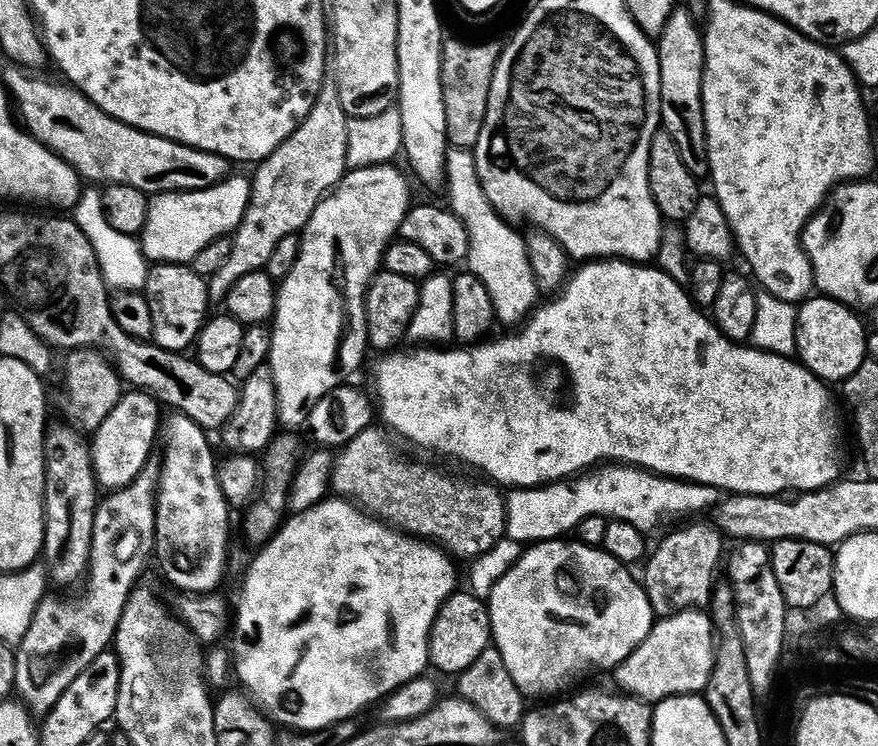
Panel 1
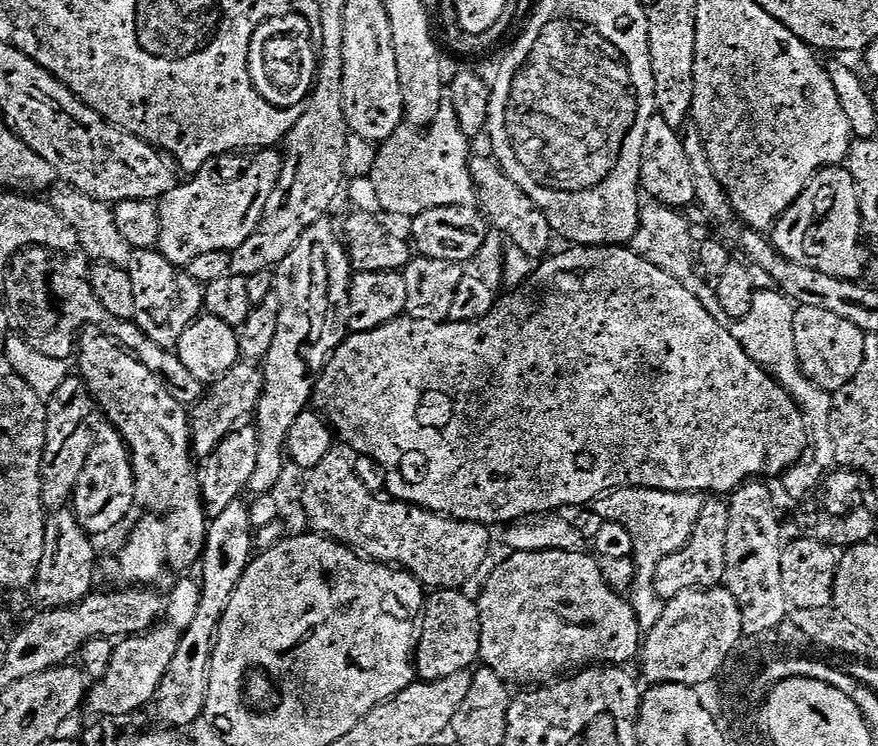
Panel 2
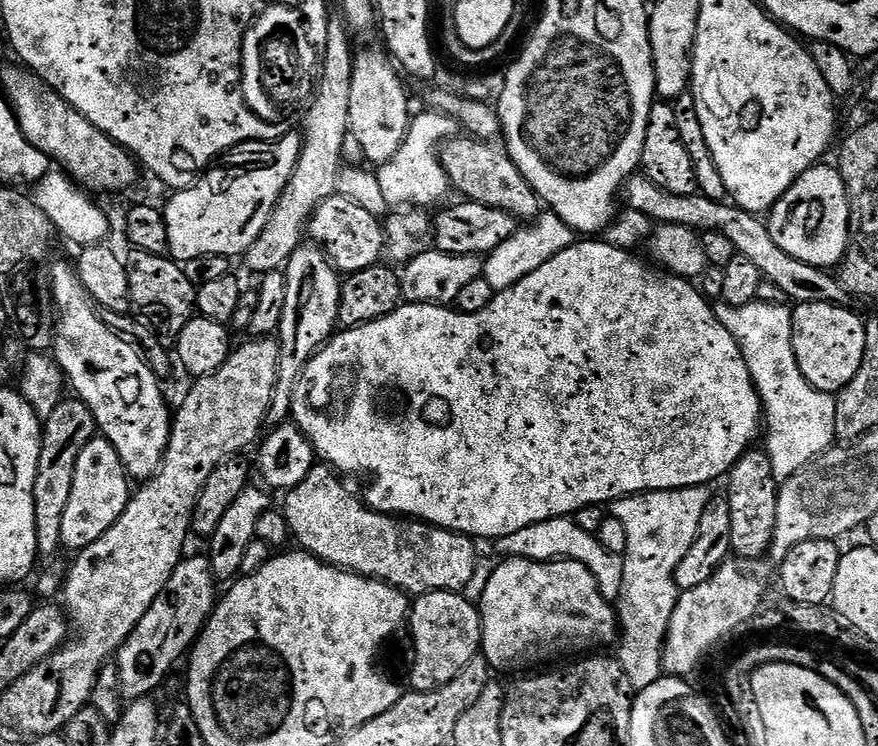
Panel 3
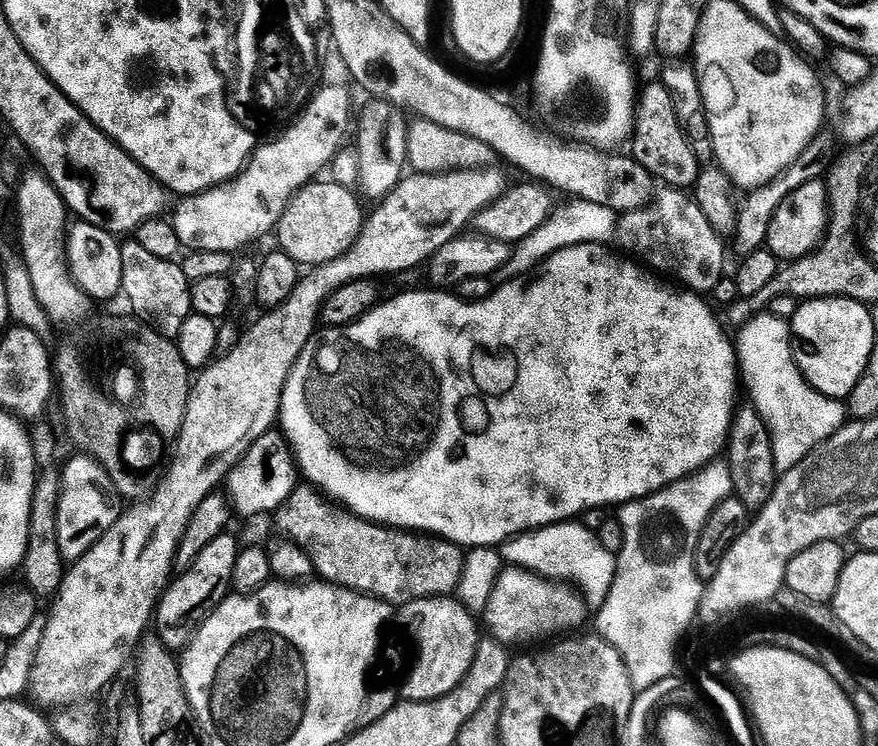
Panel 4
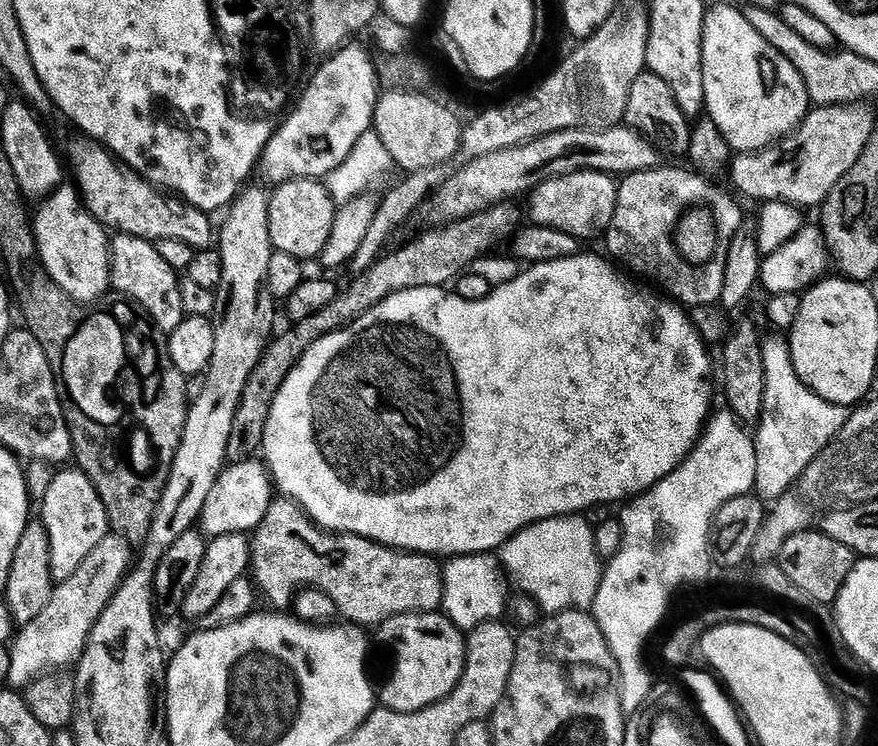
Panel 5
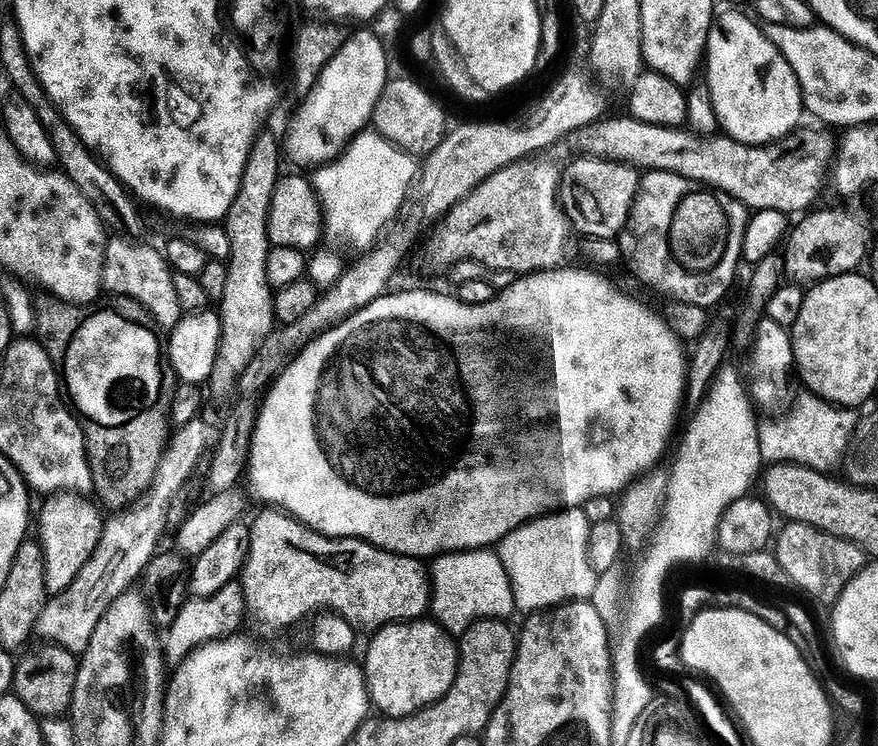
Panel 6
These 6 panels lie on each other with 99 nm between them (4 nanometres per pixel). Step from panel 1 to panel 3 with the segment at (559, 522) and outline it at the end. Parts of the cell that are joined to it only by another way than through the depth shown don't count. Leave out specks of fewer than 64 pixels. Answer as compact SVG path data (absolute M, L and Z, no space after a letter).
M701 486L698 488L675 488L674 490L670 490L669 492L638 492L638 493L636 493L635 496L624 496L620 500L613 500L610 505L610 514L614 518L618 518L618 522L622 522L622 526L626 529L626 550L624 551L624 554L622 557L623 562L624 562L624 573L622 574L622 590L620 591L620 599L619 599L619 603L621 605L624 604L624 612L623 612L623 608L622 608L622 615L619 617L619 620L618 620L618 628L619 628L618 649L620 648L620 653L618 653L618 659L620 661L620 665L622 666L622 670L626 674L626 678L628 679L628 681L631 682L633 689L639 690L641 688L645 688L646 686L650 686L654 682L658 682L662 675L662 665L664 663L664 642L662 639L662 629L666 630L666 629L668 629L669 626L672 625L672 617L670 615L670 609L674 605L676 605L676 603L679 600L679 596L681 594L680 587L678 585L676 585L676 567L678 566L678 562L682 562L682 558L686 558L686 550L690 550L690 546L694 546L694 538L698 534L698 526L702 522L702 514L706 510L706 506L708 505L708 502L710 499L710 493L708 493L708 491L709 491L709 489L707 487Z

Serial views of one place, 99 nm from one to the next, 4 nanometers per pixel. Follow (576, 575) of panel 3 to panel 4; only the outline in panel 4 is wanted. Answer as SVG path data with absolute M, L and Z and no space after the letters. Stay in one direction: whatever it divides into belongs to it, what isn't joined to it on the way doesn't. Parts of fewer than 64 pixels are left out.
M505 567L501 571L498 582L494 586L494 594L490 594L490 602L482 614L482 620L488 623L491 635L498 643L505 646L512 644L528 644L531 640L544 640L559 637L561 634L571 633L587 616L590 616L589 609L585 606L581 597L571 587L560 582L551 582L535 572L528 572L525 568Z

